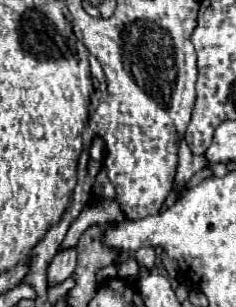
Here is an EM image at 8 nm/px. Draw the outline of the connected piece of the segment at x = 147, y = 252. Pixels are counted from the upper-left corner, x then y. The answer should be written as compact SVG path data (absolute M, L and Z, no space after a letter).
M141 248L141 250L135 252L135 260L137 260L143 268L151 270L153 264L155 264L155 250L153 250L153 248Z

